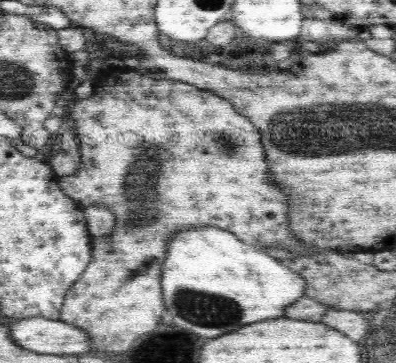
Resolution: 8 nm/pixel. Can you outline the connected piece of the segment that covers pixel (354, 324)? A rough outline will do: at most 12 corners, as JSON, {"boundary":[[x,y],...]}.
{"boundary":[[331,308],[319,322],[353,341],[363,339],[369,320],[362,312]]}

